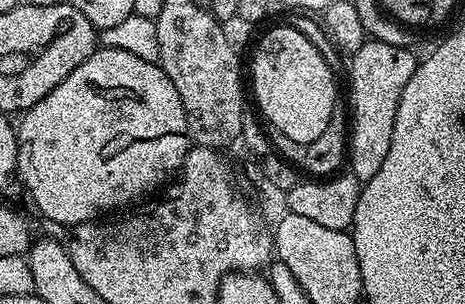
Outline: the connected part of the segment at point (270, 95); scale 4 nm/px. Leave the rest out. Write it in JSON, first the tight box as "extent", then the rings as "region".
{"extent":[252,27,338,144],"region":[[[276,27],[261,37],[252,55],[252,91],[267,122],[286,137],[305,144],[330,125],[332,111],[338,105],[336,79],[323,53],[292,27]]]}

